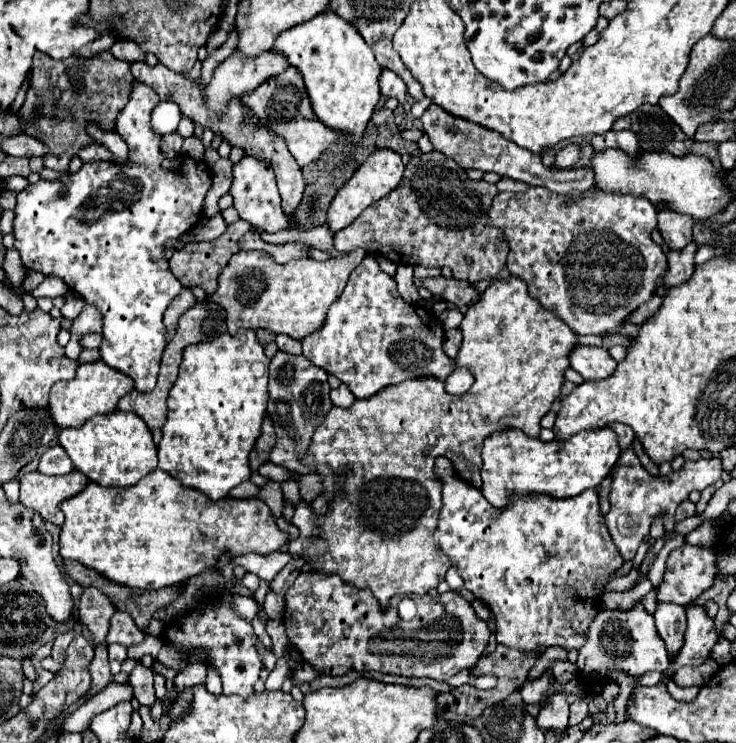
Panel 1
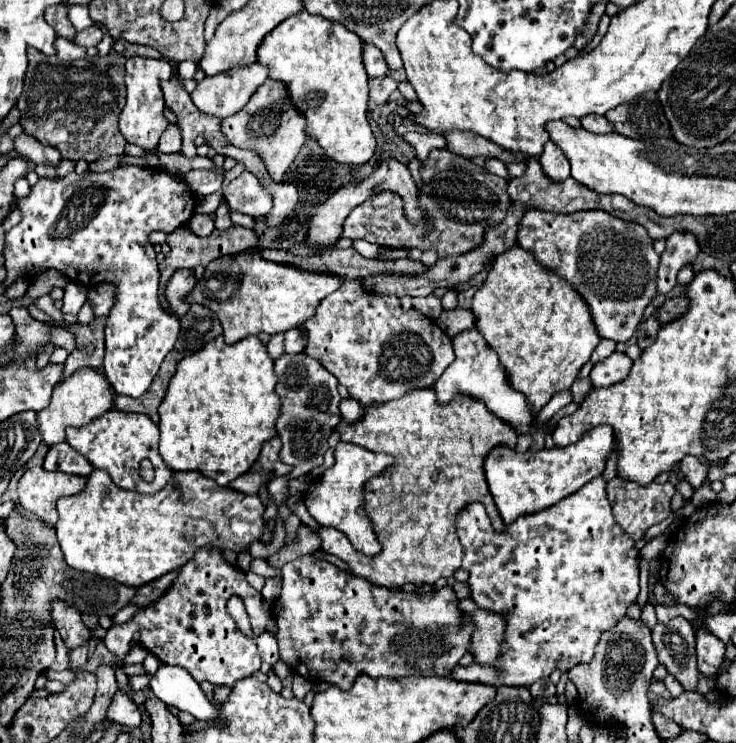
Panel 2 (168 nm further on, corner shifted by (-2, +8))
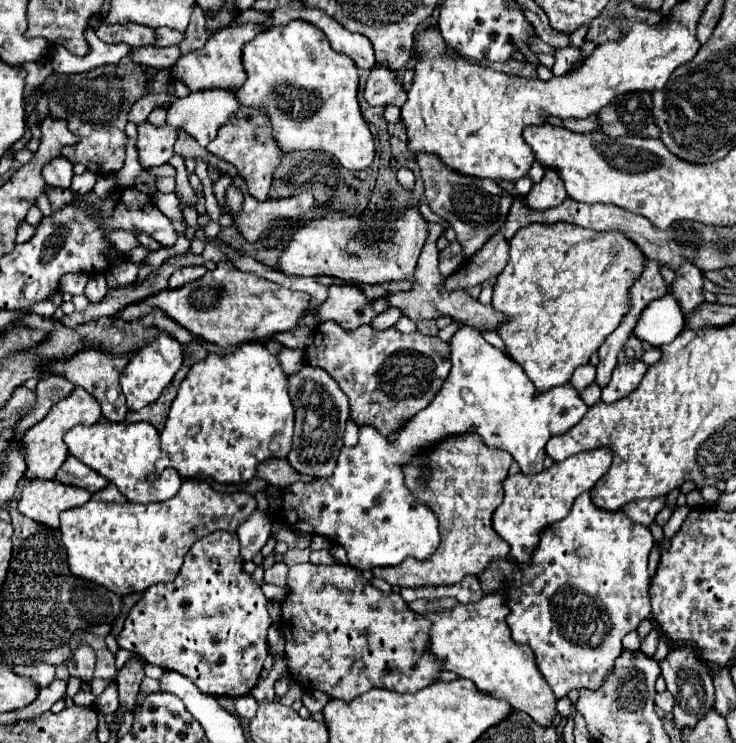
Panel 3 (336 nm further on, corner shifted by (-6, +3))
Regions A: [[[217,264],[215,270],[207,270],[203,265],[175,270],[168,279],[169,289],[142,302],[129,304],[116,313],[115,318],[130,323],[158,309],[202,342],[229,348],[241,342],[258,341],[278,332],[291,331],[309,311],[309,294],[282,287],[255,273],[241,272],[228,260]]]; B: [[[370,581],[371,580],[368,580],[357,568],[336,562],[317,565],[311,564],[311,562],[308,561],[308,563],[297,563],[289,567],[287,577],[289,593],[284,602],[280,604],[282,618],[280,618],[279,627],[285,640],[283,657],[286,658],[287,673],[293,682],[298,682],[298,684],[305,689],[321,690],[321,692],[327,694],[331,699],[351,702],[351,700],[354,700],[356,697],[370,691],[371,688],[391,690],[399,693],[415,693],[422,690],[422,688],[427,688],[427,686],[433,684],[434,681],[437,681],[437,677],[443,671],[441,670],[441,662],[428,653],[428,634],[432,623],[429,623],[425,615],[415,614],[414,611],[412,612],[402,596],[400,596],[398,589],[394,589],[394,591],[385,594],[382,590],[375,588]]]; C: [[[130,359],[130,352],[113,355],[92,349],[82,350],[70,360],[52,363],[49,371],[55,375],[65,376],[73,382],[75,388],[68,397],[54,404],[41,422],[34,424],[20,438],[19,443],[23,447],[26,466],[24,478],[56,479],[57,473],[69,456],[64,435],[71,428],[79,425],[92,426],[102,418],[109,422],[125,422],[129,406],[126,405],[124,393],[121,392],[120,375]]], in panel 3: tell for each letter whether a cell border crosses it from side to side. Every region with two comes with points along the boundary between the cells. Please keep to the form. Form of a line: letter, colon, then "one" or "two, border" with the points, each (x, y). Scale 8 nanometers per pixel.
A: two, border (207, 271), (197, 279), (169, 289)
B: one
C: two, border (75, 387), (83, 387), (99, 403), (102, 417)

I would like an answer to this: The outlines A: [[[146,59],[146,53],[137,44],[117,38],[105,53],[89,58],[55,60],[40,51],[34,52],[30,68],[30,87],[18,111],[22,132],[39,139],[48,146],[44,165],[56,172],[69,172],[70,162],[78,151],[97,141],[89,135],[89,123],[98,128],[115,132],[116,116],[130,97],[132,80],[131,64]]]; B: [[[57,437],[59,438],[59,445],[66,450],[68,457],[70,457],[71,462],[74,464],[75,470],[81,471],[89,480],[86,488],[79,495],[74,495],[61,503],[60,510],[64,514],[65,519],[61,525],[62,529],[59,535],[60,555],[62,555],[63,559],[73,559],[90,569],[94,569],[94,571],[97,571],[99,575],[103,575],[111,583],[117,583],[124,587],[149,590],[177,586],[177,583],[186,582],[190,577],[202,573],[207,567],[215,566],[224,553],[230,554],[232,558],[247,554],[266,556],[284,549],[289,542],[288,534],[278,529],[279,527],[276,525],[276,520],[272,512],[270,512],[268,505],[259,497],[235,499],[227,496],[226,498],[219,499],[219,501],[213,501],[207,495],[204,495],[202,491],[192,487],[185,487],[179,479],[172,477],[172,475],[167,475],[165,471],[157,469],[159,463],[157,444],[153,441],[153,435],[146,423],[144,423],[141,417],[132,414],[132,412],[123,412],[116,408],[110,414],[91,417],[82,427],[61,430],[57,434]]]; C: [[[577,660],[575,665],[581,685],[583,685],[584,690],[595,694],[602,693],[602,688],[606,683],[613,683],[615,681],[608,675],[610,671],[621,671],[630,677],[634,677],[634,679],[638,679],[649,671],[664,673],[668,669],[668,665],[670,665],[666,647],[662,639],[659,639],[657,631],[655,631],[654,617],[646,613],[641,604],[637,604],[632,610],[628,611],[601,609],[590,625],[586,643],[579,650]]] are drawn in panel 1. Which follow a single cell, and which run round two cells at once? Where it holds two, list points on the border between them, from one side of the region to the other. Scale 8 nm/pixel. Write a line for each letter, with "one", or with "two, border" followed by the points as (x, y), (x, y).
A: two, border (108, 50), (117, 58), (131, 63)
B: two, border (156, 467), (130, 486), (103, 486), (97, 482), (89, 482)
C: one

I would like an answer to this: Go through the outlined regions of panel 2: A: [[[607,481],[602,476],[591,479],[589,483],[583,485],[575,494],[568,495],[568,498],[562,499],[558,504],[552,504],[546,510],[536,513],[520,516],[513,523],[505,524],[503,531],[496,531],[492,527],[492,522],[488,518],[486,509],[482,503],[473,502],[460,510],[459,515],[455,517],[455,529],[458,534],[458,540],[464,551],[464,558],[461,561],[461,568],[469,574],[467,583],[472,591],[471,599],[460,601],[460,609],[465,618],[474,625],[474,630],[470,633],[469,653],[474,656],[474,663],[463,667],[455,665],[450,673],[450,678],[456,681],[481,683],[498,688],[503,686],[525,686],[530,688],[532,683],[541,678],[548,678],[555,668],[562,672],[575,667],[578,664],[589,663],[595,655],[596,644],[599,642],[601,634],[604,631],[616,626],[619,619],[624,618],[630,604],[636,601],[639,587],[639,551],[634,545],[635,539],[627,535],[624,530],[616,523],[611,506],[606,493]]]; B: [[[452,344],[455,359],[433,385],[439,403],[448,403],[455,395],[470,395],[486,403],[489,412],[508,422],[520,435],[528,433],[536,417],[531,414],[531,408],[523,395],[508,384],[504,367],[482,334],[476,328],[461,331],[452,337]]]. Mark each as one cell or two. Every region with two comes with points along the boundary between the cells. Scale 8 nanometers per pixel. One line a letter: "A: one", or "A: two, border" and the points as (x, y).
A: two, border (471, 598), (478, 606), (496, 612), (504, 622), (496, 662), (487, 665), (474, 662)
B: one

